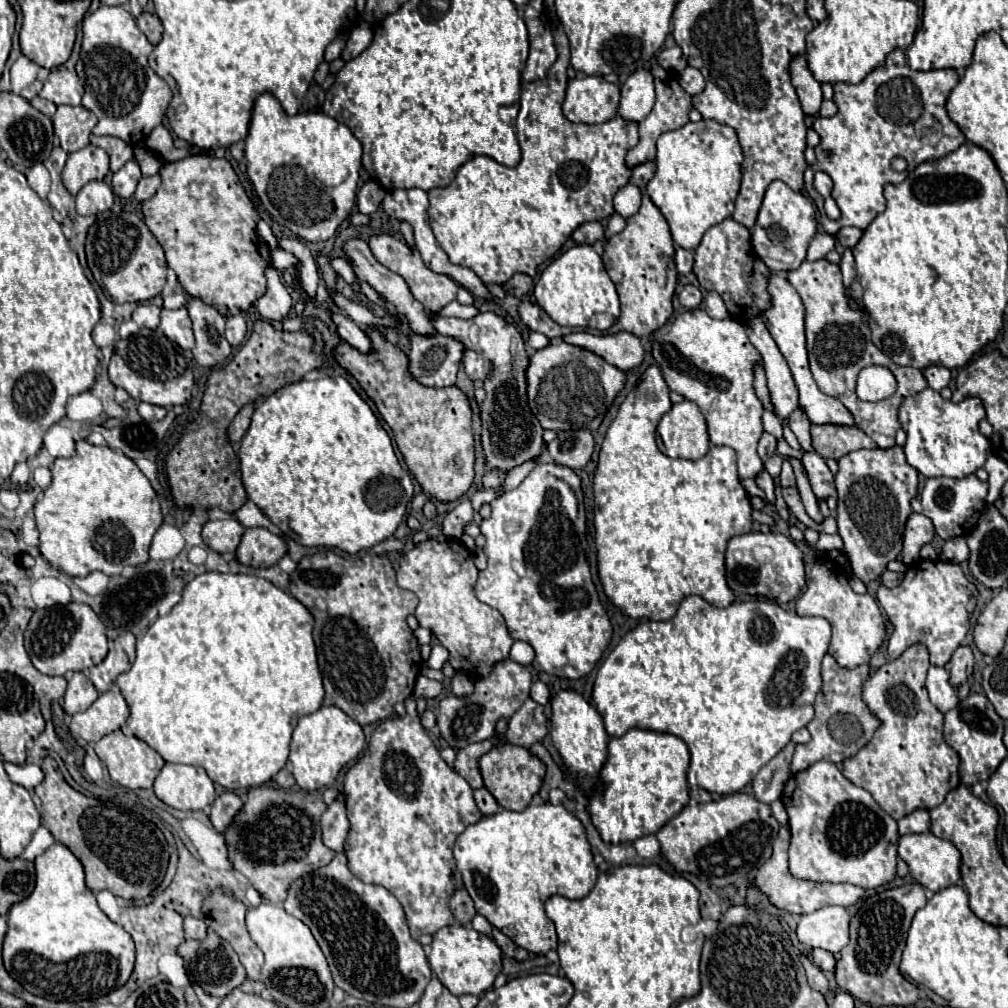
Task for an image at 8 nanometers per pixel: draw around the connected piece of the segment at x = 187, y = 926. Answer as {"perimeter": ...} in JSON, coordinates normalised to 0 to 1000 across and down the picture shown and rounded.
{"perimeter":[[[185,910],[183,912],[183,924],[185,924],[185,930],[192,932],[192,934],[202,934],[206,930],[206,922],[204,922],[204,916],[196,910]]]}

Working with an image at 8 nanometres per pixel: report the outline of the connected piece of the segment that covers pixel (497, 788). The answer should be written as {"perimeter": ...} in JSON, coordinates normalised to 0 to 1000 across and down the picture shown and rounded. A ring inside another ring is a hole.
{"perimeter":[[[494,739],[486,747],[482,747],[476,753],[476,765],[480,771],[480,781],[492,791],[492,795],[506,805],[518,805],[528,795],[528,791],[534,787],[542,761],[524,747],[520,741],[506,741],[506,739]]]}

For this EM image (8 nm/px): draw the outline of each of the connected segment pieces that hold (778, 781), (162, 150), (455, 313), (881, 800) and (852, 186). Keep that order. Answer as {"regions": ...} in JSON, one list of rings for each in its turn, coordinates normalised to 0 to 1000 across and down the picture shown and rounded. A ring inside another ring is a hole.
{"regions":[[[[784,735],[762,759],[758,759],[752,769],[746,775],[748,781],[748,791],[756,797],[766,797],[770,793],[776,791],[776,783],[780,779],[780,775],[784,773],[786,765],[784,765],[784,755],[786,755],[786,747],[788,747],[788,737]]],[[[157,124],[151,128],[151,132],[145,138],[145,146],[155,154],[165,156],[167,160],[179,160],[188,154],[188,152],[185,152],[185,148],[175,148],[171,144],[171,136],[163,124]]],[[[452,297],[446,299],[446,303],[442,303],[437,313],[442,313],[442,314],[452,314],[452,316],[466,316],[466,314],[472,314],[474,313],[474,307],[470,303],[462,305],[462,303],[456,303]]],[[[911,636],[911,640],[903,640],[891,654],[885,654],[871,662],[855,680],[855,693],[865,705],[869,713],[873,713],[873,721],[869,723],[865,735],[853,743],[845,753],[837,755],[837,771],[843,773],[849,781],[859,783],[865,787],[869,797],[887,813],[895,813],[903,809],[909,803],[927,803],[931,801],[938,787],[942,783],[948,783],[952,779],[950,773],[950,747],[942,743],[935,731],[935,719],[937,719],[937,707],[933,707],[921,693],[919,688],[919,668],[921,668],[923,656],[919,648],[919,640]]],[[[887,49],[877,64],[869,66],[865,72],[859,74],[857,80],[853,80],[851,84],[841,84],[841,82],[829,82],[827,84],[827,102],[831,104],[831,112],[823,118],[813,118],[813,122],[808,122],[808,130],[813,134],[813,144],[808,148],[810,150],[810,162],[804,164],[804,172],[815,168],[817,172],[821,172],[827,180],[827,188],[825,188],[825,195],[829,199],[829,203],[833,205],[833,217],[823,217],[817,211],[817,197],[808,189],[806,186],[806,174],[804,178],[798,178],[798,186],[802,189],[802,193],[808,197],[812,209],[813,209],[813,223],[819,231],[812,229],[808,233],[808,237],[804,239],[802,245],[802,259],[812,259],[817,257],[821,249],[827,247],[827,235],[823,235],[823,231],[827,233],[833,225],[837,223],[847,223],[851,227],[859,227],[863,223],[863,219],[867,219],[867,215],[871,211],[877,209],[877,193],[875,193],[875,186],[879,182],[893,182],[901,176],[903,170],[909,168],[909,164],[917,162],[917,160],[927,160],[931,156],[937,156],[938,152],[948,150],[952,144],[958,142],[958,136],[954,134],[954,130],[948,126],[946,120],[942,120],[937,104],[938,104],[938,96],[942,94],[942,90],[948,86],[950,82],[950,74],[946,68],[925,68],[925,70],[905,70],[899,63],[899,51],[897,49]],[[819,150],[823,150],[823,156],[817,156]],[[885,156],[897,156],[901,160],[901,170],[897,172],[889,172],[883,168],[883,160]]]]}

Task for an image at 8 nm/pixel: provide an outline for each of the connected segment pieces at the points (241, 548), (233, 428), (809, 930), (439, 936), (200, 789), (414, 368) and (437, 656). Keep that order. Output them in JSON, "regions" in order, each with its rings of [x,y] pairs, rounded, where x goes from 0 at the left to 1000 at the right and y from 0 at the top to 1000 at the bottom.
{"regions":[[[[262,523],[244,525],[234,547],[234,555],[248,563],[270,563],[284,549],[280,533]]],[[[252,400],[242,402],[242,404],[238,406],[238,410],[232,414],[232,418],[230,418],[230,422],[228,422],[228,439],[234,439],[234,438],[240,436],[240,432],[244,430],[244,426],[246,426],[246,422],[248,422],[248,414],[250,414],[252,406],[254,406]]],[[[819,898],[808,906],[798,906],[792,914],[790,928],[800,939],[813,939],[823,945],[841,936],[841,904],[831,898]]],[[[446,918],[431,926],[425,953],[433,969],[438,973],[438,977],[448,987],[452,989],[472,987],[474,989],[490,977],[490,971],[498,961],[498,943],[490,936],[490,932],[484,928],[478,928],[470,922],[462,922],[460,918]]],[[[165,757],[153,775],[153,787],[179,805],[200,805],[214,793],[210,773],[200,761]]],[[[431,330],[431,334],[409,332],[407,368],[425,384],[442,384],[452,380],[452,370],[460,354],[460,342],[452,334]]],[[[435,638],[435,640],[429,640],[429,648],[427,648],[427,652],[425,652],[423,658],[425,658],[429,664],[438,664],[440,658],[444,656],[444,650],[446,650],[446,648],[442,648],[442,642],[438,642],[437,638]]]]}

